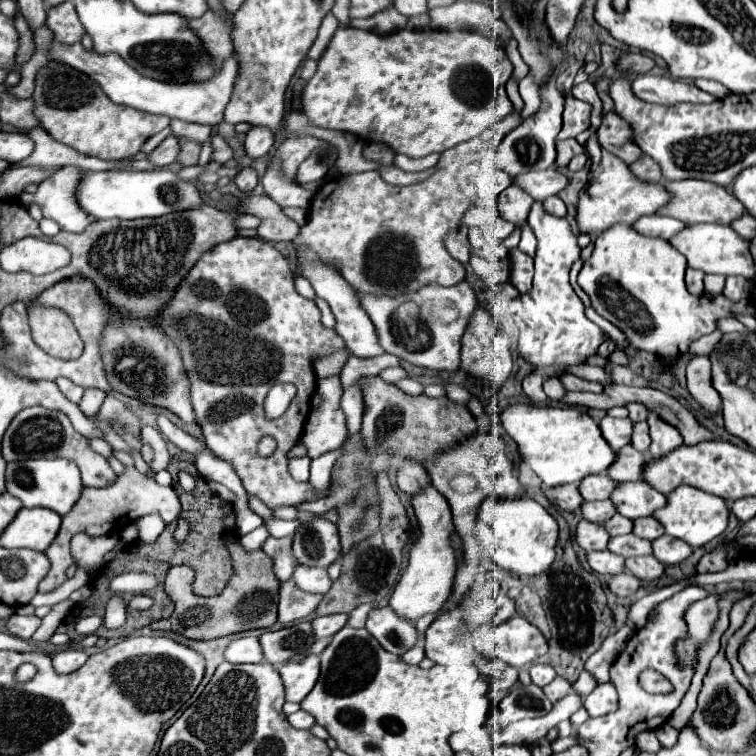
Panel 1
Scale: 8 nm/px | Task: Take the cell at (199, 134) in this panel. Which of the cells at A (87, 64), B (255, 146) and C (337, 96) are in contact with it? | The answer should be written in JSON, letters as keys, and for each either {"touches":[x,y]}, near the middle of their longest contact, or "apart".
{"A":{"touches":[192,122]},"B":"apart","C":"apart"}

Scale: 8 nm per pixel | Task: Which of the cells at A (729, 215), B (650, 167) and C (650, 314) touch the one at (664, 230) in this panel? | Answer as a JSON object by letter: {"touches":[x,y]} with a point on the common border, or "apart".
{"A":{"touches":[673,218]},"B":"apart","C":{"touches":[647,235]}}

